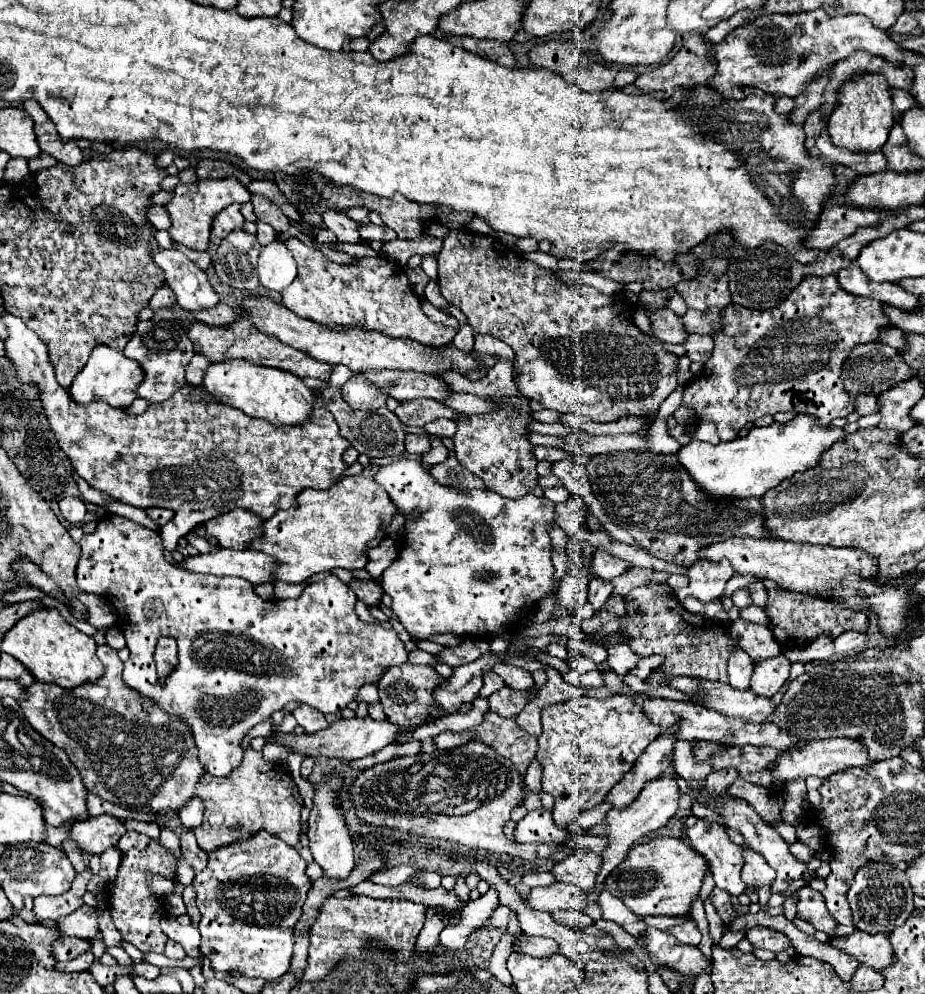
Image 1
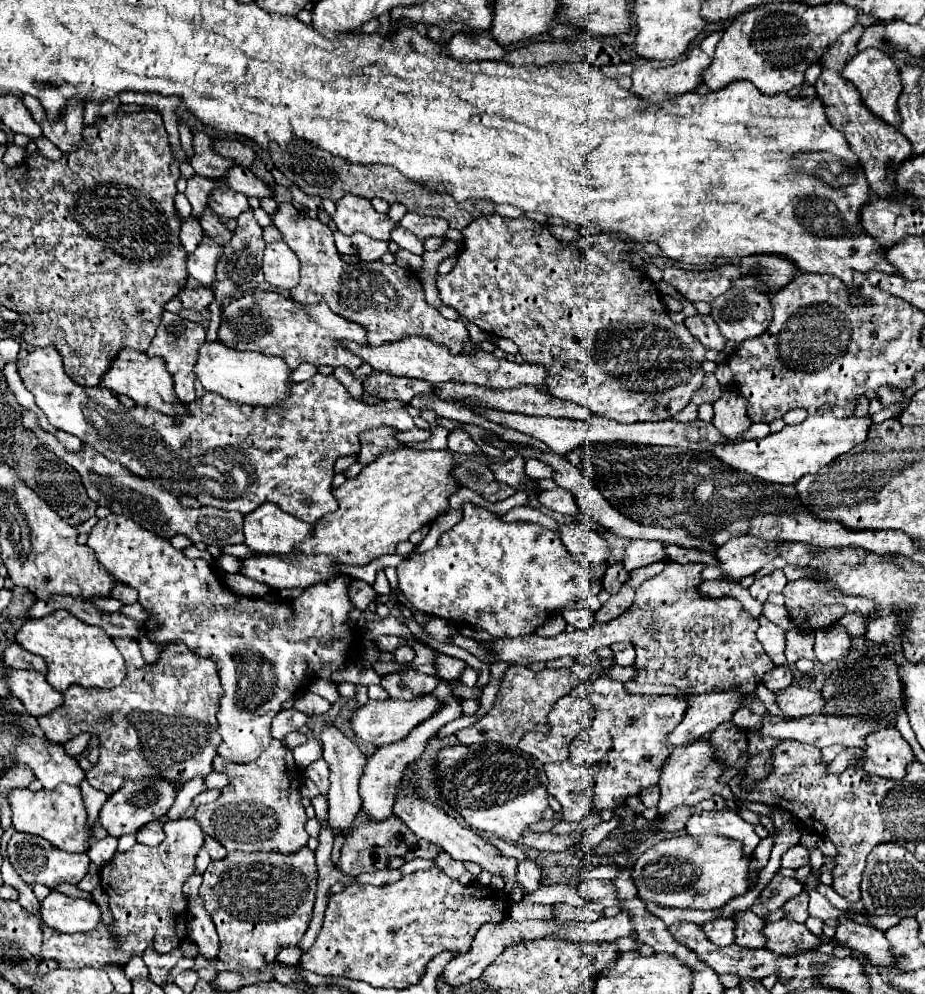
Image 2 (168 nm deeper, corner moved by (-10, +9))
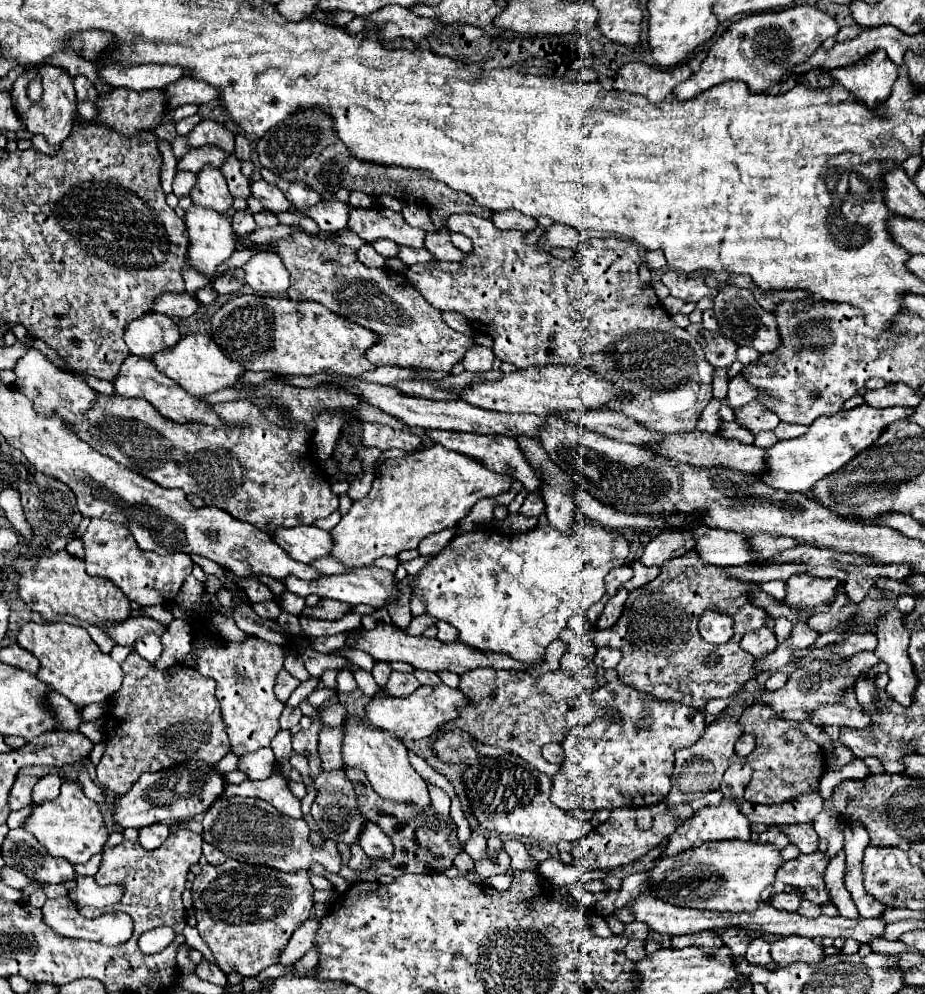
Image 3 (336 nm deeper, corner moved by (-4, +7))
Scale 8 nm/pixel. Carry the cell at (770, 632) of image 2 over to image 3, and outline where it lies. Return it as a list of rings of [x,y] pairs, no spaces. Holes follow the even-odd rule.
[[[765,627],[745,633],[745,637],[741,639],[741,649],[745,649],[747,653],[751,653],[757,659],[771,655],[775,651],[775,647],[777,647],[777,637],[773,631],[765,629]]]

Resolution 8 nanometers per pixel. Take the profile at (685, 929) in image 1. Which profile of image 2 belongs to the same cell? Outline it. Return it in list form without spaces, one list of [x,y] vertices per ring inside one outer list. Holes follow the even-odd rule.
[[[719,919],[719,923],[711,923],[711,927],[703,927],[705,935],[719,947],[727,947],[735,943],[733,929],[735,923],[731,923],[731,919]]]

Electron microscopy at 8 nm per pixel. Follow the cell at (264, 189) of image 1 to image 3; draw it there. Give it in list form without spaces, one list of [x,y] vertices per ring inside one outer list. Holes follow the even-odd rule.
[[[261,169],[261,177],[263,177],[265,181],[269,181],[269,183],[277,185],[277,187],[285,193],[285,197],[287,197],[297,209],[309,209],[309,207],[317,205],[317,201],[321,201],[321,195],[317,195],[317,193],[311,191],[311,189],[307,189],[305,185],[297,185],[297,183],[289,183],[289,181],[285,181],[285,179],[279,179],[279,177],[275,177],[271,171],[267,171],[267,169]]]

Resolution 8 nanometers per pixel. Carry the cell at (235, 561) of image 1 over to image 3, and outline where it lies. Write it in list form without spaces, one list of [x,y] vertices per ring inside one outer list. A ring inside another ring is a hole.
[[[357,567],[357,569],[349,569],[347,573],[339,573],[339,575],[321,575],[317,581],[301,581],[299,577],[289,577],[289,581],[281,581],[285,585],[287,591],[297,593],[301,597],[307,595],[319,595],[319,597],[329,597],[329,599],[337,599],[349,605],[371,605],[371,607],[383,607],[387,599],[397,597],[397,583],[393,581],[393,575],[385,569],[379,567]]]

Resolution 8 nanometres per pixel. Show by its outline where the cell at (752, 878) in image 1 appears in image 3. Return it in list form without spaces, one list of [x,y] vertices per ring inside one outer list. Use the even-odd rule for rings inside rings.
[[[779,893],[773,901],[771,901],[771,905],[775,907],[775,909],[783,909],[783,911],[797,911],[799,909],[799,895],[797,893]]]

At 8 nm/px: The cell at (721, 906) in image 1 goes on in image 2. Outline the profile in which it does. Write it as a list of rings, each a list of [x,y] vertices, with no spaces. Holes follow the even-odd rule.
[[[741,911],[739,919],[735,919],[737,929],[735,929],[735,943],[741,947],[749,949],[763,949],[767,945],[767,937],[763,933],[765,923],[753,913],[753,911]]]

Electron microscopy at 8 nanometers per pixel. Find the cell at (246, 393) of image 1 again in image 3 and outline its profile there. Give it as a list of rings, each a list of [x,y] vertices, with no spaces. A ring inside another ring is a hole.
[[[191,333],[191,335],[183,337],[171,351],[157,353],[153,361],[161,369],[161,373],[165,373],[173,381],[177,381],[187,393],[191,393],[195,397],[205,397],[209,393],[233,387],[241,381],[241,373],[245,373],[245,369],[241,369],[241,365],[237,365],[235,361],[229,361],[221,353],[221,349],[215,345],[215,341],[209,335],[199,335],[199,333]]]

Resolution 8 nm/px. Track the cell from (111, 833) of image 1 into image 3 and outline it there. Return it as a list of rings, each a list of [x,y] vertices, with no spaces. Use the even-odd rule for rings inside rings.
[[[187,759],[173,769],[163,769],[161,773],[143,773],[129,793],[119,795],[113,803],[113,825],[127,829],[141,829],[153,823],[173,823],[181,819],[191,819],[205,813],[211,803],[223,791],[223,777],[215,773],[213,765],[197,759]]]

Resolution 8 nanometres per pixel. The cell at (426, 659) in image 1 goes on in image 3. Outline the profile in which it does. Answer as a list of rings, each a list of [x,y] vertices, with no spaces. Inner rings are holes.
[[[377,661],[375,663],[375,667],[373,667],[373,677],[375,677],[375,681],[377,681],[377,685],[383,689],[383,685],[387,683],[387,679],[389,679],[389,675],[393,673],[393,669],[391,669],[391,665],[385,661]]]

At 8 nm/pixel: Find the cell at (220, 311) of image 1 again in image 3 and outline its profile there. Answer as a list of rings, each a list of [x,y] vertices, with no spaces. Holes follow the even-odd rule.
[[[163,293],[155,301],[155,313],[165,313],[165,315],[175,315],[175,317],[189,317],[197,311],[199,301],[191,293]]]

